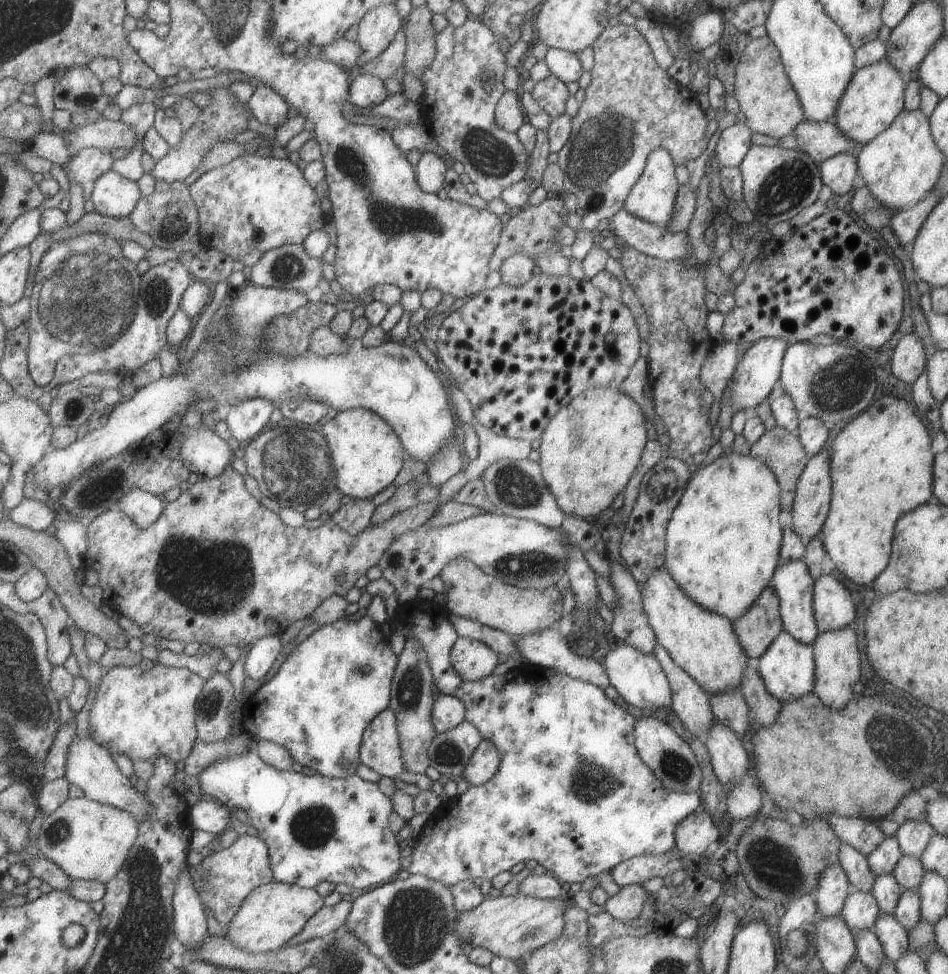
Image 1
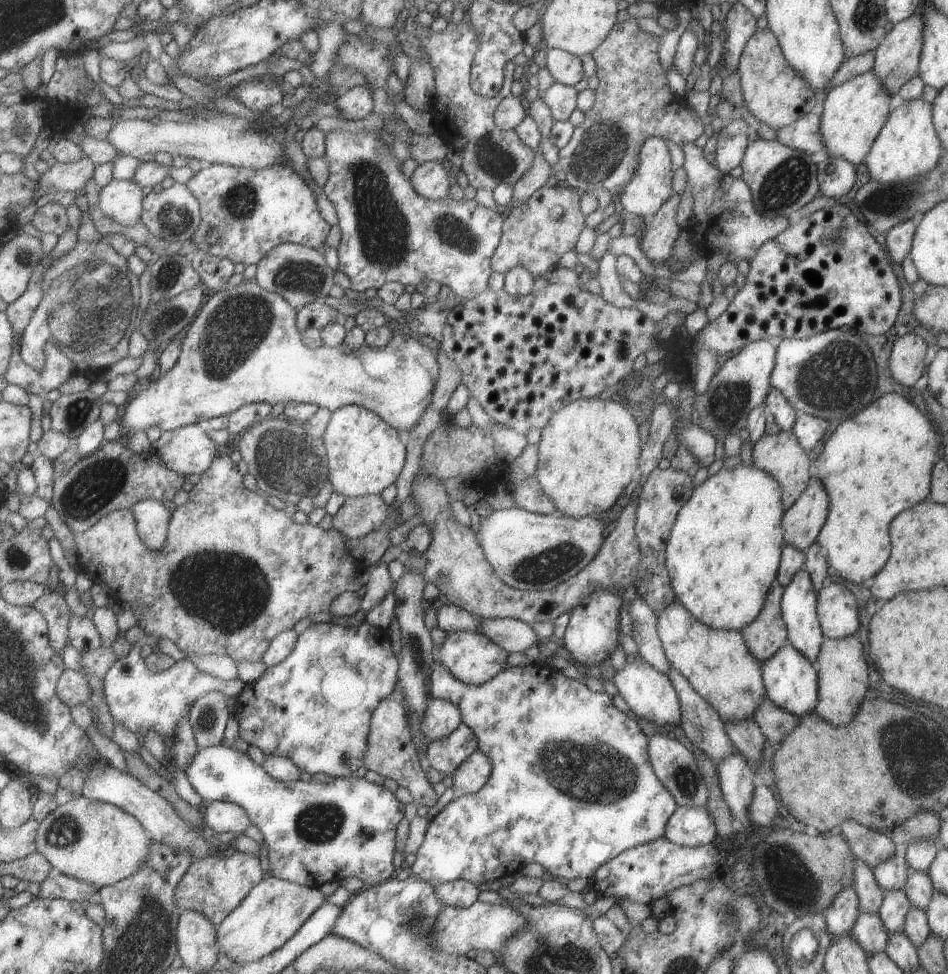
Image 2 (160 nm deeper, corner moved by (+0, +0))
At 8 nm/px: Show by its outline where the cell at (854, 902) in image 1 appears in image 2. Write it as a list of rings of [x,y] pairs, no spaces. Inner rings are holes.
[[[859,910],[851,929],[851,936],[867,955],[872,955],[884,952],[889,932],[877,913],[865,913]]]

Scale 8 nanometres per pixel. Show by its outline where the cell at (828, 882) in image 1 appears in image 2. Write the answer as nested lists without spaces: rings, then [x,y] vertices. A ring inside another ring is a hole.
[[[853,887],[841,889],[833,902],[821,913],[833,938],[851,936],[851,929],[858,917],[858,898]]]

